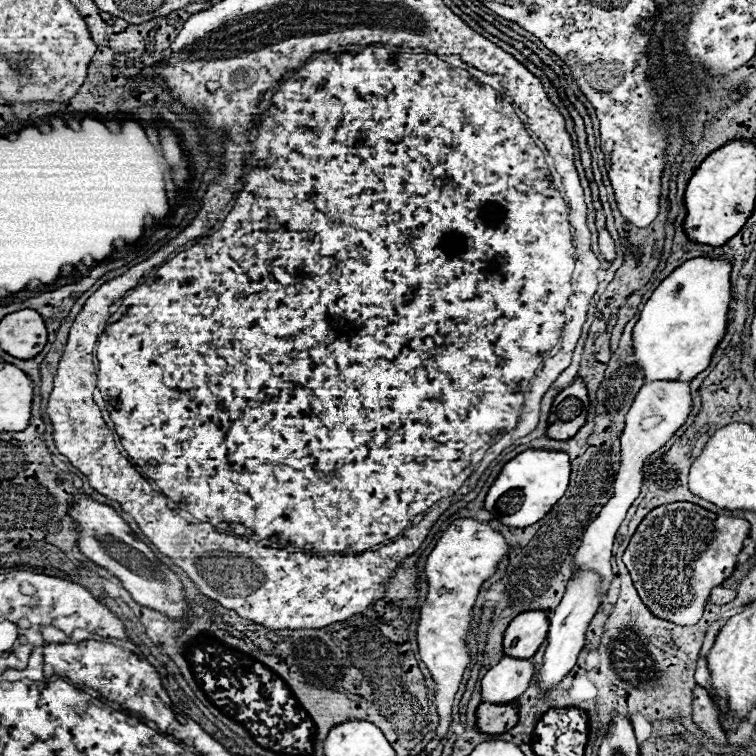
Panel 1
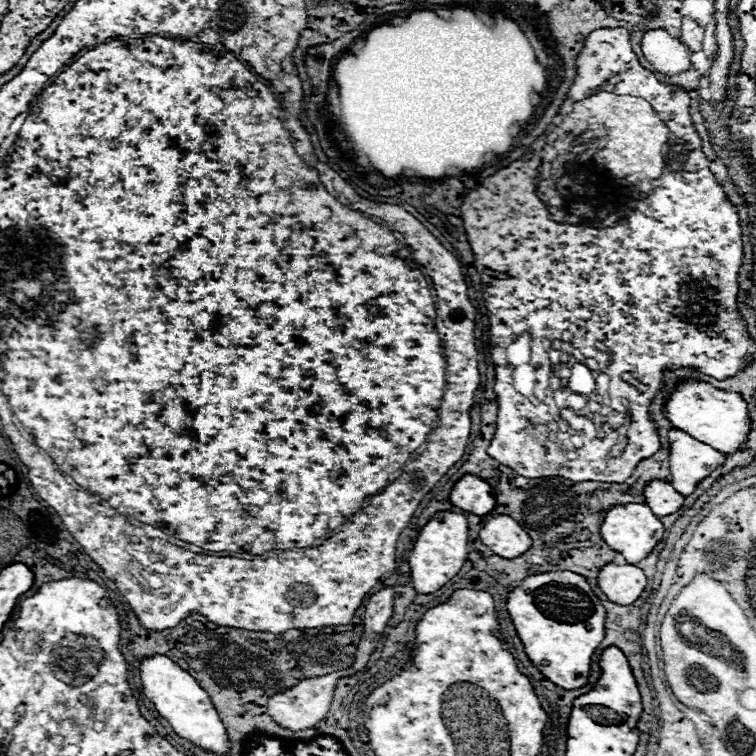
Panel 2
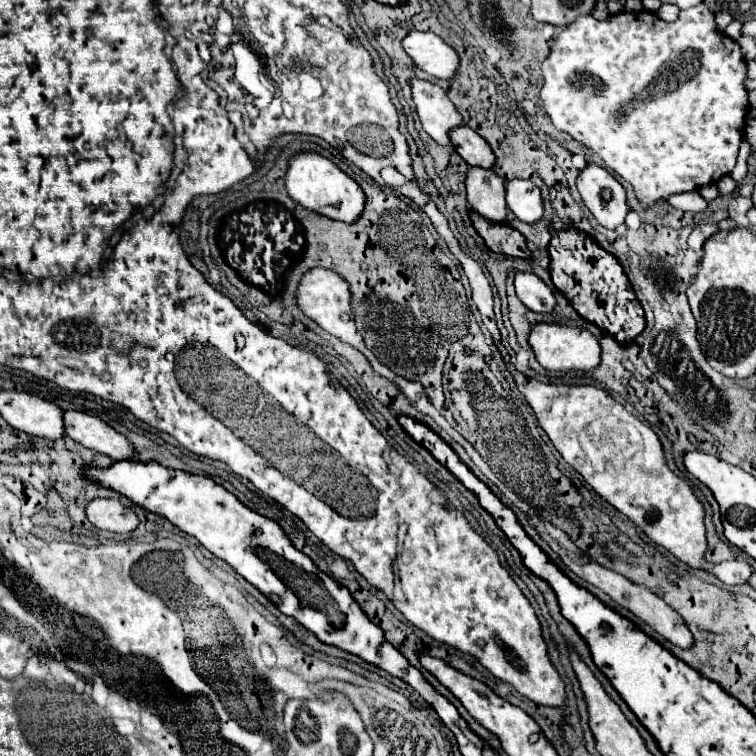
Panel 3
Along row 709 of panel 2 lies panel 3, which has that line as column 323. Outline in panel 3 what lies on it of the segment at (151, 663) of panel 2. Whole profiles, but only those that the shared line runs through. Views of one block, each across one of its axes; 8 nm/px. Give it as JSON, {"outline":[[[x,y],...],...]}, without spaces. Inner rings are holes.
{"outline":[[[302,150],[290,156],[288,168],[284,174],[284,186],[286,186],[286,194],[294,202],[340,222],[354,222],[364,208],[362,188],[348,174],[344,174],[332,160],[312,150]]]}

